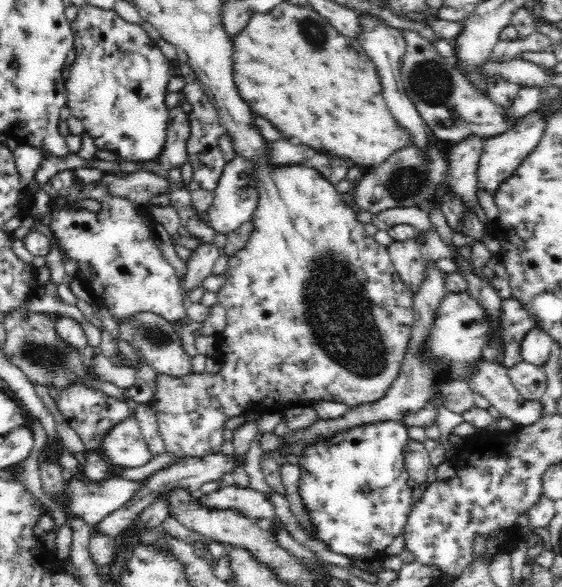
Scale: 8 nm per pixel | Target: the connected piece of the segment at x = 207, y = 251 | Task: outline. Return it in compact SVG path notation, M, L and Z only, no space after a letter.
M212 242L200 243L186 261L188 268L184 280L179 283L181 289L191 291L201 285L201 282L212 274L215 261L222 253L223 251Z

